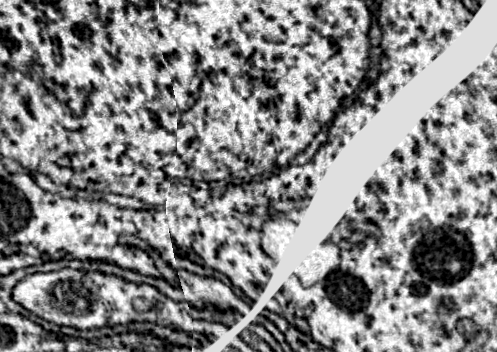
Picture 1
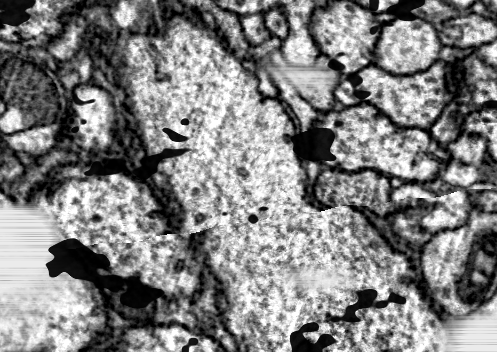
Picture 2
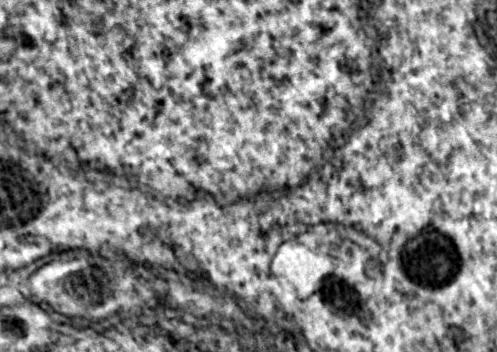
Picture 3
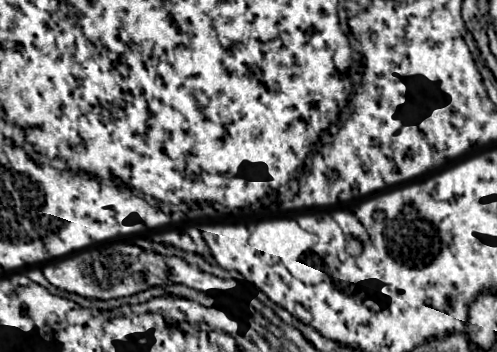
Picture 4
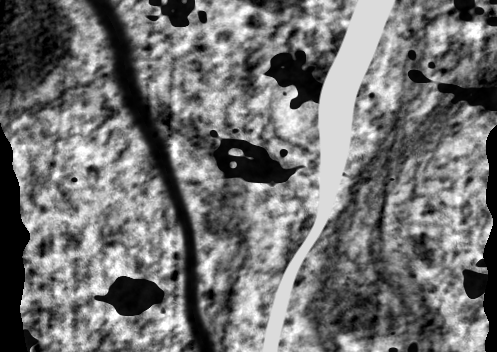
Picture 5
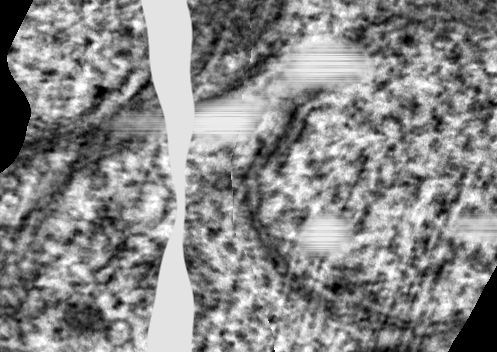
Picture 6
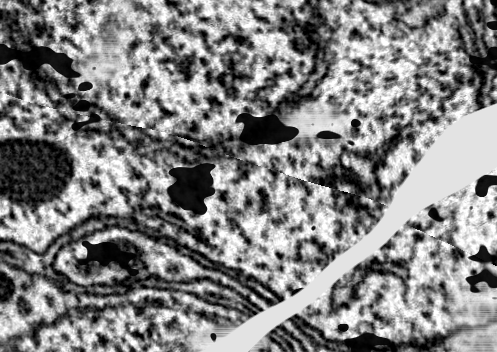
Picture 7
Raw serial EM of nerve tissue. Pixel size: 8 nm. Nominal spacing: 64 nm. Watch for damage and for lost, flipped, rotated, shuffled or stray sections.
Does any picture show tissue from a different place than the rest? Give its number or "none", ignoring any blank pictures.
2

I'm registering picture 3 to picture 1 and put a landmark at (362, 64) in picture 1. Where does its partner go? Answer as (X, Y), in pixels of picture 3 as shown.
(372, 87)

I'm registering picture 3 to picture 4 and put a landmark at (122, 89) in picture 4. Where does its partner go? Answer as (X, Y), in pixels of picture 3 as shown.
(132, 79)

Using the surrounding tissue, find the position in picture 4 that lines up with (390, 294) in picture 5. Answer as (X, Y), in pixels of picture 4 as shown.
(132, 287)

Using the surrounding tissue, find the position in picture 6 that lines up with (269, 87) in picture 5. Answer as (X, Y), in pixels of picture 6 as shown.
(149, 237)

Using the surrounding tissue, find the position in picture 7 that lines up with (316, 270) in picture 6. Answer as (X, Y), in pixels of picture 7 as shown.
(304, 63)

